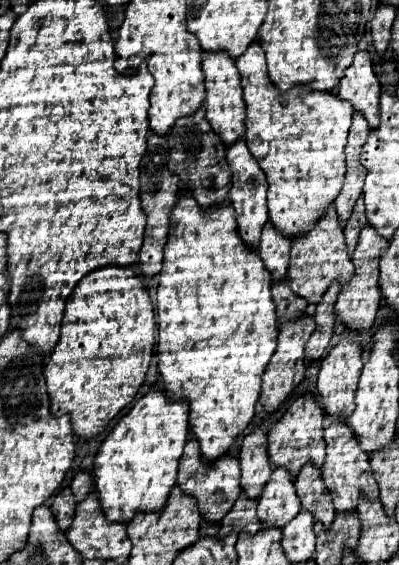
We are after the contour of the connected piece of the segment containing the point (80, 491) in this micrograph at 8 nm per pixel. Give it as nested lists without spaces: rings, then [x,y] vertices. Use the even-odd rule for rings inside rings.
[[[80,470],[80,472],[76,472],[76,476],[74,476],[74,480],[72,480],[72,492],[74,492],[74,496],[76,496],[76,502],[80,502],[80,500],[84,500],[84,496],[92,490],[92,476],[88,474],[88,472],[84,472],[84,470]]]

